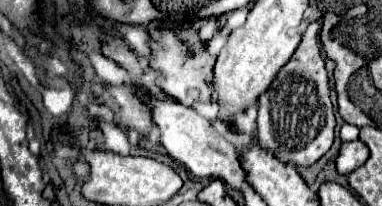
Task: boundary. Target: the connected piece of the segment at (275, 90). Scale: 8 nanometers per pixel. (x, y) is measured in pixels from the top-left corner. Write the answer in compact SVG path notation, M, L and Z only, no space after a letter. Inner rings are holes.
M322 20L308 24L302 40L288 60L288 64L278 72L270 88L258 100L258 144L260 148L272 152L284 164L308 168L318 162L334 142L334 108L330 102L328 74L324 68L324 58L318 42Z

